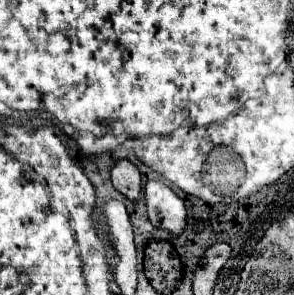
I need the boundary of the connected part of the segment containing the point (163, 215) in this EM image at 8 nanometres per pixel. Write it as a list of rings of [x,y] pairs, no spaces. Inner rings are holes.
[[[148,181],[144,185],[144,199],[148,219],[156,229],[166,229],[178,237],[186,229],[184,201],[162,181]]]

